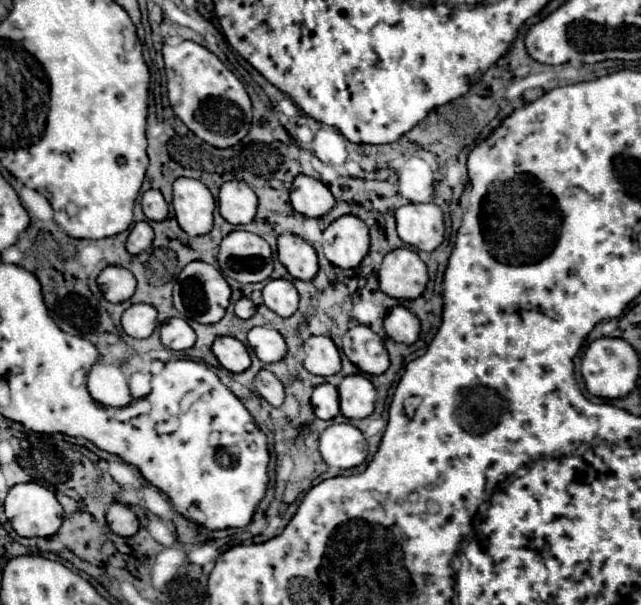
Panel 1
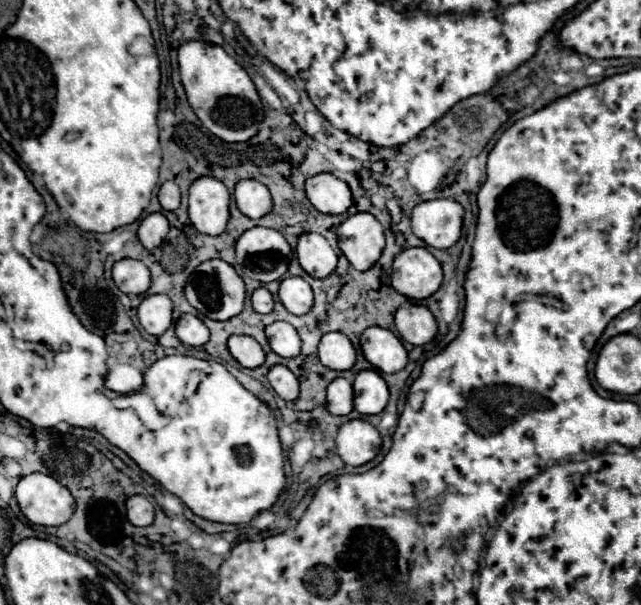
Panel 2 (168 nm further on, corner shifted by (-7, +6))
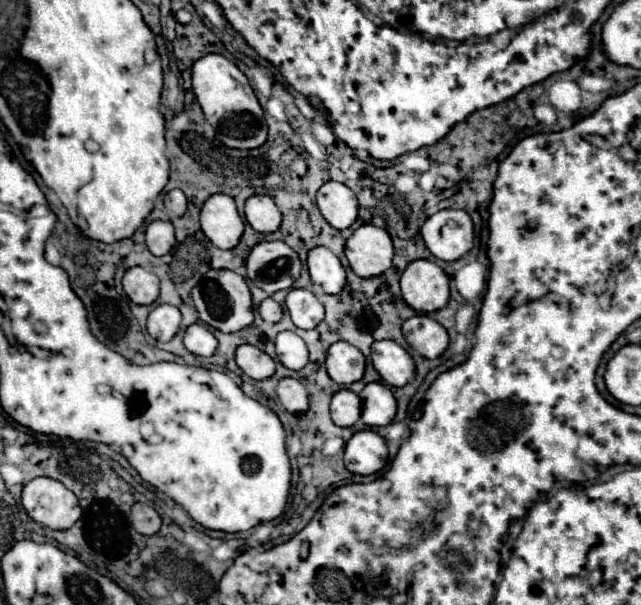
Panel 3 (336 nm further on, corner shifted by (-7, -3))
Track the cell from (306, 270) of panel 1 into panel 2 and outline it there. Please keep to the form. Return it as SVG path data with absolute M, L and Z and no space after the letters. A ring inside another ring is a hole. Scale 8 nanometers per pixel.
M303 233L299 237L297 259L301 267L315 279L329 277L337 265L337 253L319 233Z

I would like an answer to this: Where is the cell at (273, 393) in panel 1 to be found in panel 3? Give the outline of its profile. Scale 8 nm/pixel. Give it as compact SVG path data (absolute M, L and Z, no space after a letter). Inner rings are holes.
M281 378L279 384L277 384L277 388L275 388L275 392L277 392L279 402L291 414L301 414L309 406L309 402L307 402L307 390L295 378Z

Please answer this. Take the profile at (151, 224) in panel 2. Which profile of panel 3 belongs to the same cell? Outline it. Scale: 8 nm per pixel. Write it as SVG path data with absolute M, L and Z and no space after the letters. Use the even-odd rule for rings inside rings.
M153 220L145 230L145 244L153 256L165 256L171 250L173 236L173 224L163 220Z

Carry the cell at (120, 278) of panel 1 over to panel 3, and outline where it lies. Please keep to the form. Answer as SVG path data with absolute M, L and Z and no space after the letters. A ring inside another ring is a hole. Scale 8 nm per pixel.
M129 268L121 284L125 294L135 304L151 304L159 296L159 278L147 268Z

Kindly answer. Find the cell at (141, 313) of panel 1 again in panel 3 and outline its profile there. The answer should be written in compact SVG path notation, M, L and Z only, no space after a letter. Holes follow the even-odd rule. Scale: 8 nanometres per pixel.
M161 304L151 310L147 318L147 332L159 342L169 342L179 330L179 324L181 312L171 304Z

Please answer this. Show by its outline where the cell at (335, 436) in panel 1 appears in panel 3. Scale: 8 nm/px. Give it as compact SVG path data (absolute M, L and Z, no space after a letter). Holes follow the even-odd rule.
M361 430L345 444L345 468L353 474L375 474L387 462L385 440L371 430Z

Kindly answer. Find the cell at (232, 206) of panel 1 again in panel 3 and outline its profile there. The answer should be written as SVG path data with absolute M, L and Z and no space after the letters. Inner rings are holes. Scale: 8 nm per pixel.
M253 194L245 202L245 220L257 232L275 232L281 224L281 212L275 202L265 194Z

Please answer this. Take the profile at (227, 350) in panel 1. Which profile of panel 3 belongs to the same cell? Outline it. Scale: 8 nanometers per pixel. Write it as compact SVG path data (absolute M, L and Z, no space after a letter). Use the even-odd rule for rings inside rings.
M251 344L239 346L235 352L235 360L237 360L237 366L253 380L265 380L275 372L273 358L269 354L263 354L263 350Z

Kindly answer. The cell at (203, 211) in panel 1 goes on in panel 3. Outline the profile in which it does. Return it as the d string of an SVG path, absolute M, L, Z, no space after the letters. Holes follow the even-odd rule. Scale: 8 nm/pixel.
M213 194L205 200L199 216L203 234L223 250L233 248L243 234L243 220L237 214L235 202L231 196Z

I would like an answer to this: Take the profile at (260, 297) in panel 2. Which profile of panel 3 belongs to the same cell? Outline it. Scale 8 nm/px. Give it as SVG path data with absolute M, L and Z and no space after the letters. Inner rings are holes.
M265 298L261 302L261 306L259 306L259 314L261 314L261 318L265 322L279 322L281 316L283 316L283 310L281 310L281 306L273 298Z

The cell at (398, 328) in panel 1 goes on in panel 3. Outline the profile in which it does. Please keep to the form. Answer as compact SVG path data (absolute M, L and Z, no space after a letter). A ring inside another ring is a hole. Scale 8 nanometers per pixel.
M427 314L407 318L403 322L403 336L425 358L437 358L449 344L447 330Z

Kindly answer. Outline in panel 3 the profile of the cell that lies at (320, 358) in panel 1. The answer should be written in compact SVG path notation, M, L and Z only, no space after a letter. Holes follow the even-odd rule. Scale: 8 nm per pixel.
M335 342L327 350L327 360L325 360L329 376L337 384L351 384L361 380L363 370L365 370L365 356L351 346L349 342Z

